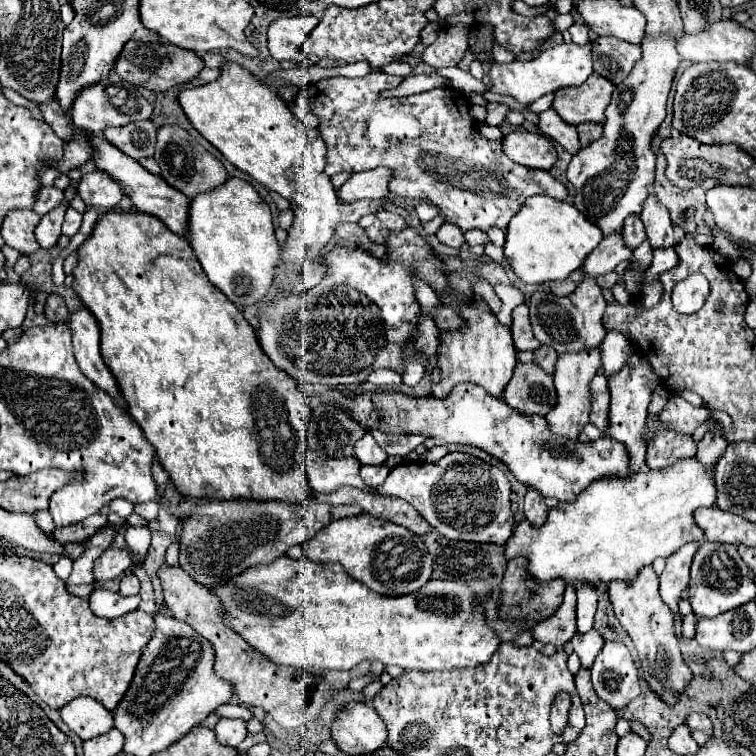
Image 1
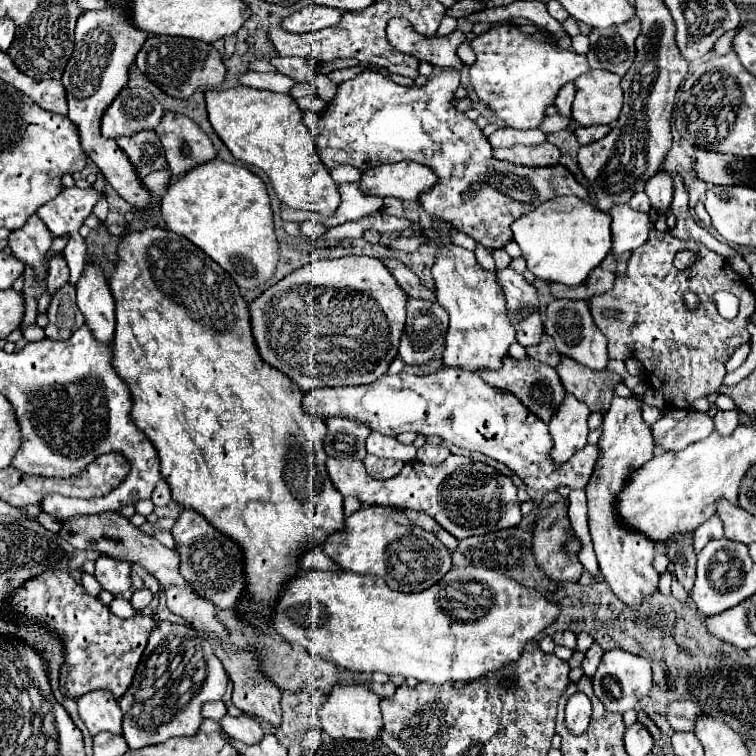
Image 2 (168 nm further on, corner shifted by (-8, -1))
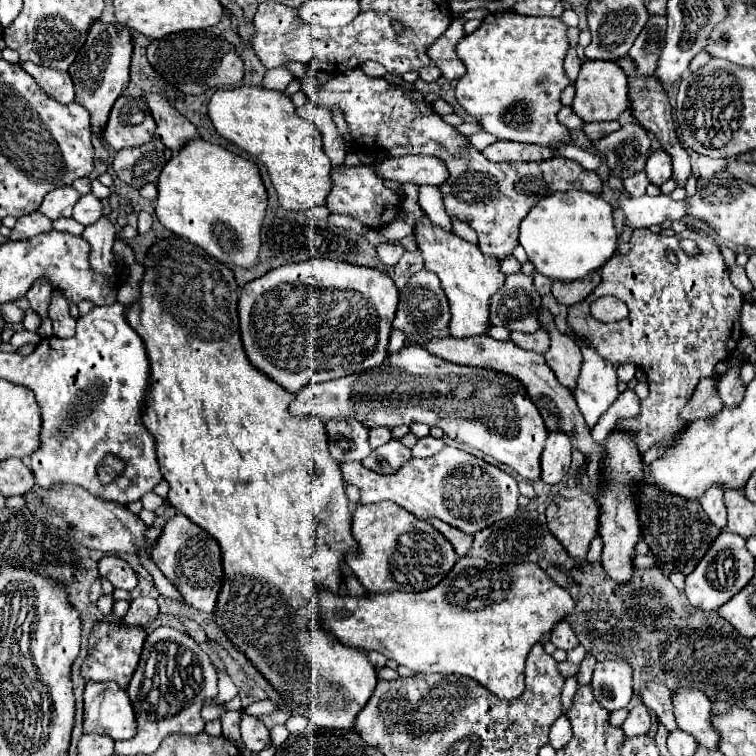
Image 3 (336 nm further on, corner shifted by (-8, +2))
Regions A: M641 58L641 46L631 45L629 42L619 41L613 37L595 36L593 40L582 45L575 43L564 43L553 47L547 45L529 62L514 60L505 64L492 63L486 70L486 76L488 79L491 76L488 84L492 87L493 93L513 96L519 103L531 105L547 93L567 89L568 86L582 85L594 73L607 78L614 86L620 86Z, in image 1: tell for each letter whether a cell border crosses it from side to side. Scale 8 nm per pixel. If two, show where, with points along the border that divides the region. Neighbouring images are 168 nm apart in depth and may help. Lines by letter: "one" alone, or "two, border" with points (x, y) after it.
A: two, border (593, 40), (591, 52), (594, 72)

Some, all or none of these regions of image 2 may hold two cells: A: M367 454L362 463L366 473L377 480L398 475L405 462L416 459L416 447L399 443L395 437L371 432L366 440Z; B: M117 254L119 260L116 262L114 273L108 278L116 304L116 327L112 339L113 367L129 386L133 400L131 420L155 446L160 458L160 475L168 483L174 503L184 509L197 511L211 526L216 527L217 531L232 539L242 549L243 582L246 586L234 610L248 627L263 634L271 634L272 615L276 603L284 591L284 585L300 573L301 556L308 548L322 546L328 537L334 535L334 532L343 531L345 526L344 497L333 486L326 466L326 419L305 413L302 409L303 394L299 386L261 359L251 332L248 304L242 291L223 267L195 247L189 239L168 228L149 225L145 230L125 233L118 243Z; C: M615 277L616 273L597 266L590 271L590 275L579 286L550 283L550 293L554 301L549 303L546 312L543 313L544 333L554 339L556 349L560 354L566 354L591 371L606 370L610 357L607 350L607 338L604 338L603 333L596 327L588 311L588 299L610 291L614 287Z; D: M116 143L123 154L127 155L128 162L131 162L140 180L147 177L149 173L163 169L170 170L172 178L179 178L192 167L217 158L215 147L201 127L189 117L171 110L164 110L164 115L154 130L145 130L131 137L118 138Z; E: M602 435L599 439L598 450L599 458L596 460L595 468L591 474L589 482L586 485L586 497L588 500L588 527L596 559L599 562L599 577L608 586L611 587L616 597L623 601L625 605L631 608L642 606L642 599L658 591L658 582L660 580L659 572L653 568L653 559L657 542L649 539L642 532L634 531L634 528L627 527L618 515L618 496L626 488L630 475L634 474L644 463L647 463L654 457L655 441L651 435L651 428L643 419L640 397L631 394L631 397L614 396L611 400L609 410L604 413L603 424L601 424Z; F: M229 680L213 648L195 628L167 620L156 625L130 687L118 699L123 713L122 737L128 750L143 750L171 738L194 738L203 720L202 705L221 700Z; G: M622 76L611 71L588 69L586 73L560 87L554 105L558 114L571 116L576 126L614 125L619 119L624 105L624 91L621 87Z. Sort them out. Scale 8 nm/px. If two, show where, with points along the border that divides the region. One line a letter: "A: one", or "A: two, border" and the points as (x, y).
A: two, border (368, 454), (386, 458), (397, 458), (404, 462)
B: one
C: two, border (554, 298), (571, 299), (587, 300)
D: two, border (154, 129), (164, 151), (168, 168)
E: one
F: one
G: two, border (574, 82), (575, 90), (570, 115)

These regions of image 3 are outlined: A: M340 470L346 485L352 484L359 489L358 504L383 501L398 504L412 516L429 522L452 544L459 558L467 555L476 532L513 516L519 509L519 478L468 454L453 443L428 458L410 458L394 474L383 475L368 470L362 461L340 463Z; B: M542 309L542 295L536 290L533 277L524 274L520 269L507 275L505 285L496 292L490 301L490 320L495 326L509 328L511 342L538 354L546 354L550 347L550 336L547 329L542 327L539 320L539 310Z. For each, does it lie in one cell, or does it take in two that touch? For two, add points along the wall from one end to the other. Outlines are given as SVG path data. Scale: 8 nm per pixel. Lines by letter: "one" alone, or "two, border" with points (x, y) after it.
A: two, border (426, 521), (429, 518), (437, 518), (472, 535)
B: two, border (541, 327), (530, 333), (516, 330), (511, 332)

